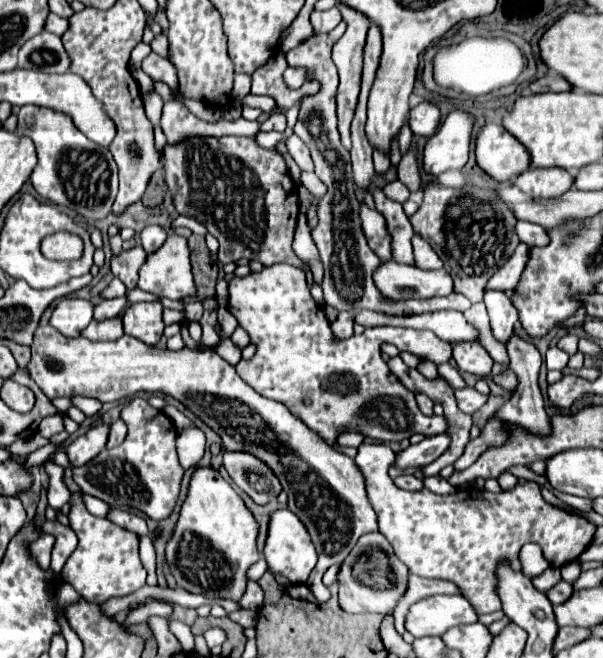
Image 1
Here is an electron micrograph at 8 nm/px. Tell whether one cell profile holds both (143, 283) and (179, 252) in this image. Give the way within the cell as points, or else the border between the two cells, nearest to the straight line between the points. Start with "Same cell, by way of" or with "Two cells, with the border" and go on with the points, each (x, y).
Same cell, by way of (159, 266)

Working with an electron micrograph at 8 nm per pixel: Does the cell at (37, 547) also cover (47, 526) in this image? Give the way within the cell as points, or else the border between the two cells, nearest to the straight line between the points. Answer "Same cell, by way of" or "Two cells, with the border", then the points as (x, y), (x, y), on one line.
Two cells, with the border (43, 533), (52, 534), (52, 536), (55, 536), (55, 544), (51, 552), (50, 567)

